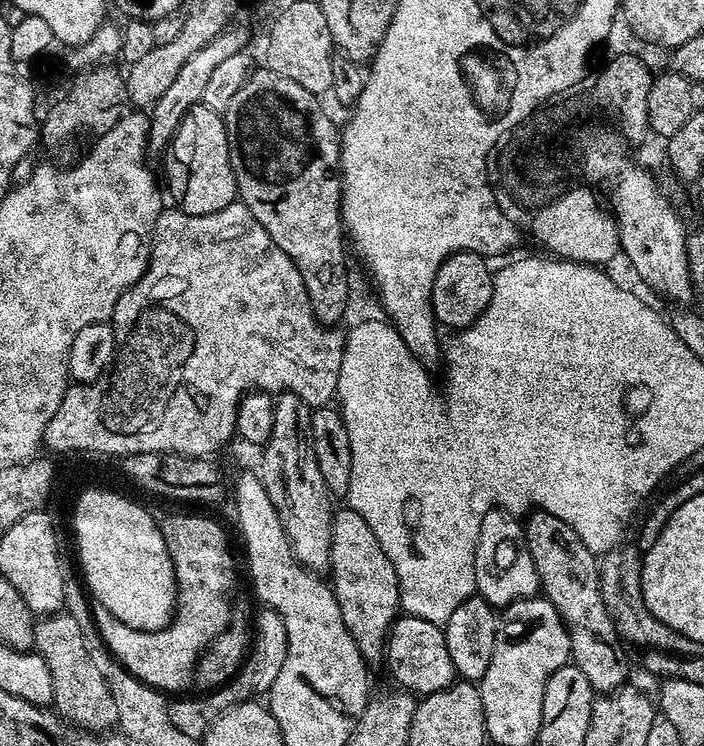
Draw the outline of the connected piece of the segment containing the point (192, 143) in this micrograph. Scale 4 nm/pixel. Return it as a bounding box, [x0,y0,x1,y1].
[171,104,237,216]

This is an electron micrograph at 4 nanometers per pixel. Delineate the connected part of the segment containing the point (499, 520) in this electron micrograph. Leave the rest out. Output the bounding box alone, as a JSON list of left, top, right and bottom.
[474,508,541,610]

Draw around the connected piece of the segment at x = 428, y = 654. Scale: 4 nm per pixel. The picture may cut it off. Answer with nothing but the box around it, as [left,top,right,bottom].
[386,614,457,697]

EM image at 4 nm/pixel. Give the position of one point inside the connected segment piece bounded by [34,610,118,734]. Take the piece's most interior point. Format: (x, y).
(81, 697)

